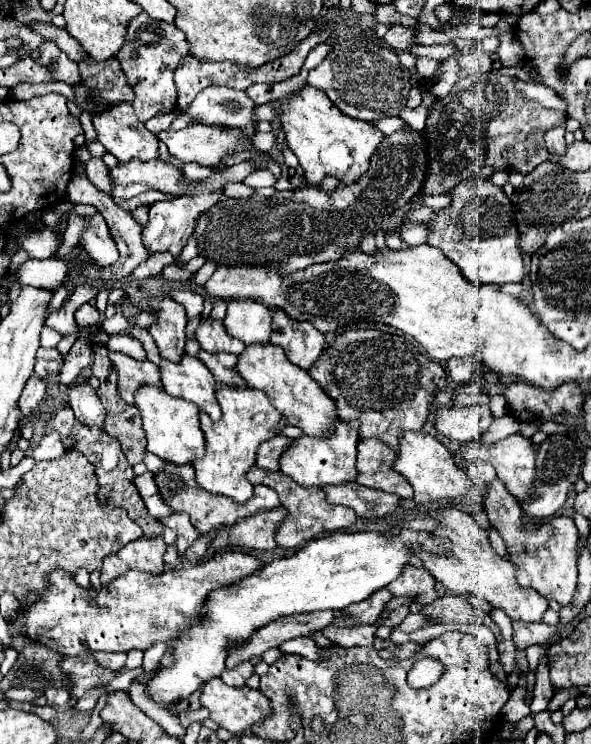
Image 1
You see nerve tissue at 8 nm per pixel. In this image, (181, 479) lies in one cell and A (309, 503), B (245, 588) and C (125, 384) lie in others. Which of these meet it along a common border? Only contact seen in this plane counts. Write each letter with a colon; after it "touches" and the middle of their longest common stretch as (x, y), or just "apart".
A: touches (273, 490)
B: apart
C: apart

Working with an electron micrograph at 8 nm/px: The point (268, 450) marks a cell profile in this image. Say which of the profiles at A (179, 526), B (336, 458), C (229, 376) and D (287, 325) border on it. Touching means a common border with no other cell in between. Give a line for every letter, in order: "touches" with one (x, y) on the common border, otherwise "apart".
A: apart
B: touches (282, 454)
C: apart
D: apart

